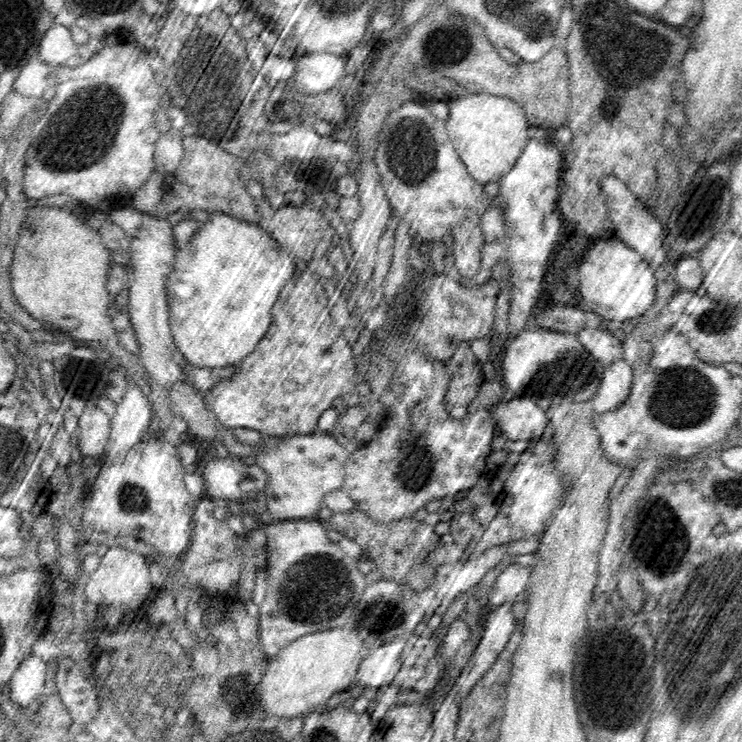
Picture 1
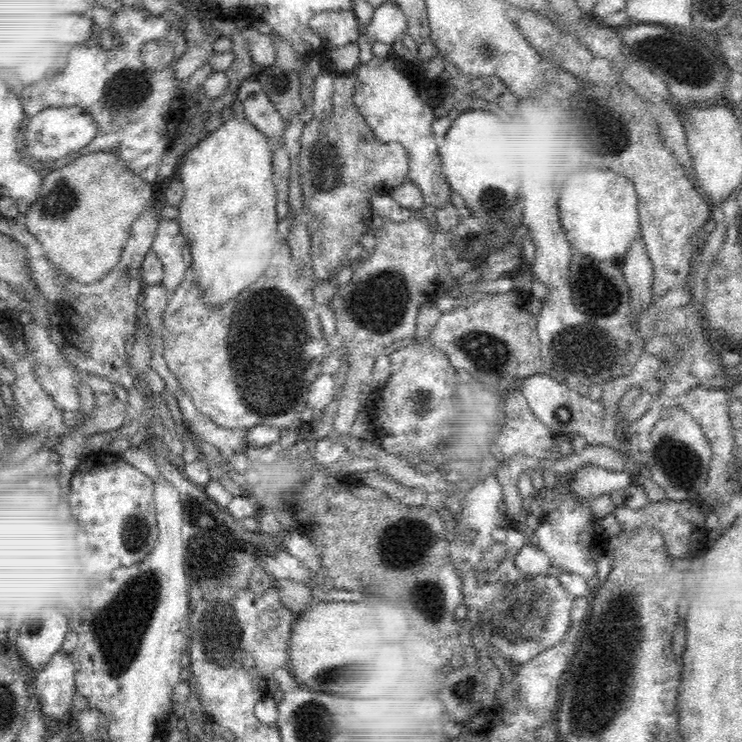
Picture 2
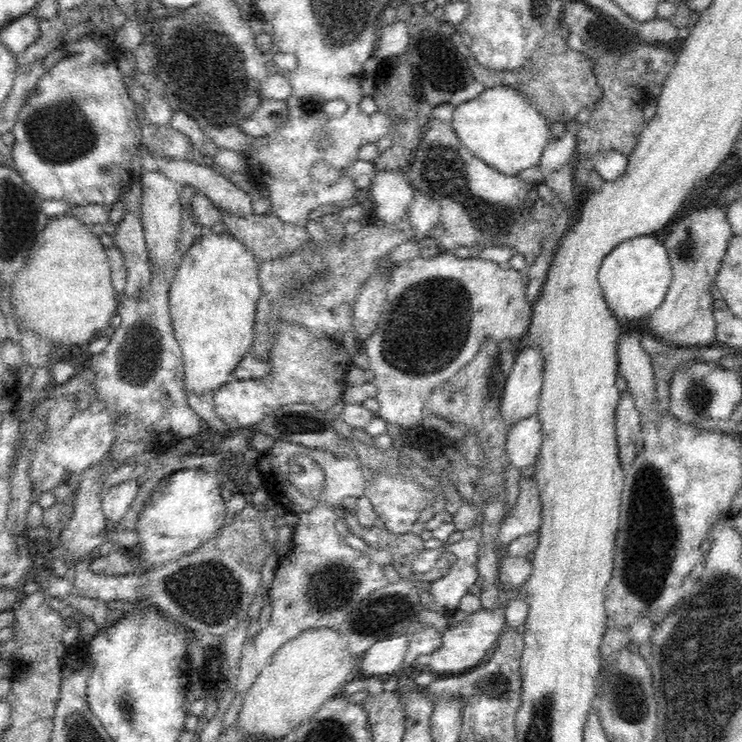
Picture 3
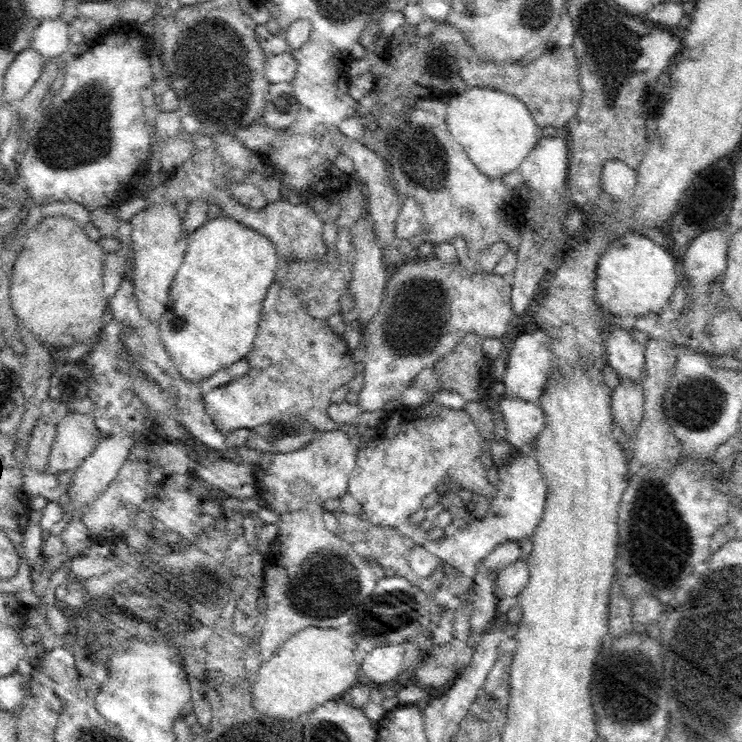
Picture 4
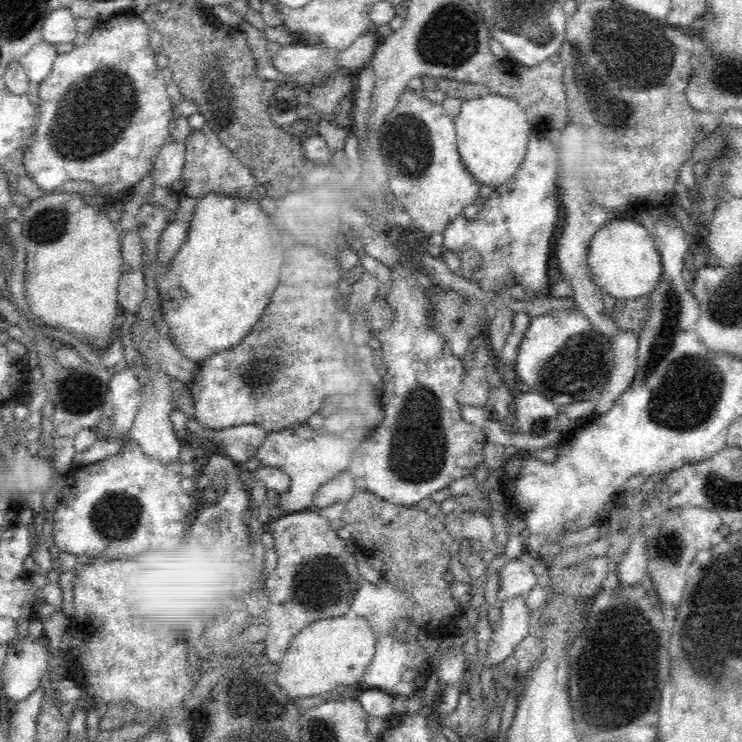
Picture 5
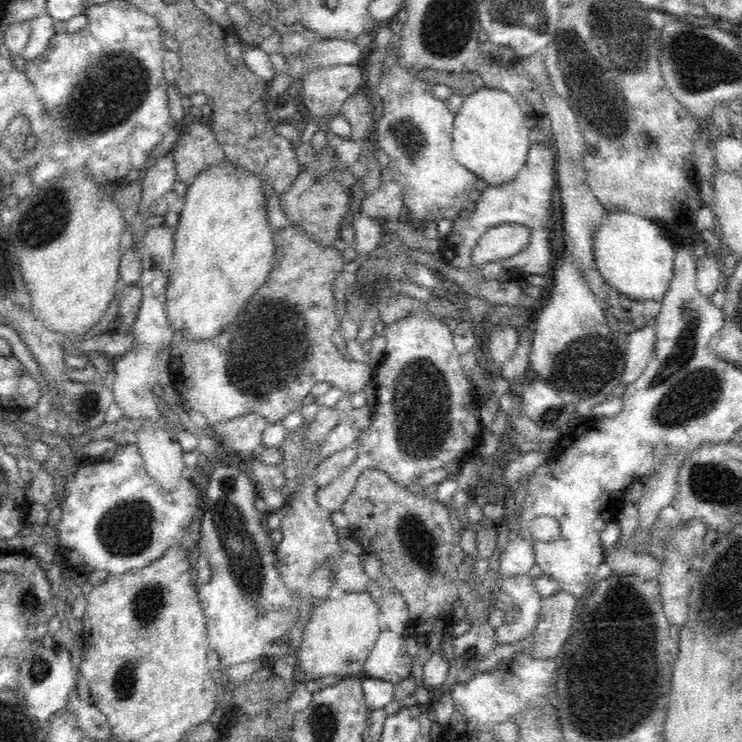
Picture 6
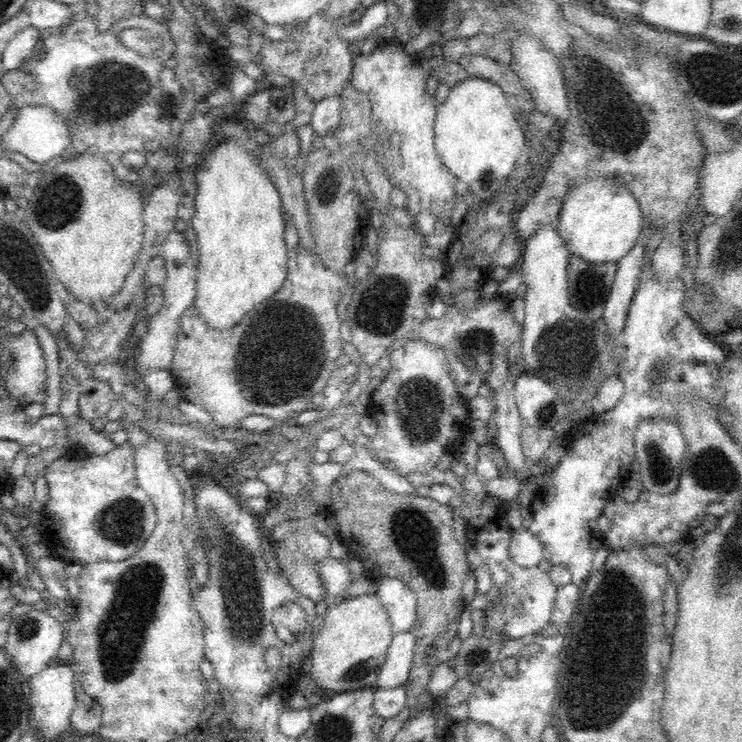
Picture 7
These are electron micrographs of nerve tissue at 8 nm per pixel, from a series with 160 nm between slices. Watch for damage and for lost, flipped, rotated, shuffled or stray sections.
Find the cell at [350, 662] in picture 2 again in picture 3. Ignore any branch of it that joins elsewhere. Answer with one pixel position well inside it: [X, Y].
[311, 668]

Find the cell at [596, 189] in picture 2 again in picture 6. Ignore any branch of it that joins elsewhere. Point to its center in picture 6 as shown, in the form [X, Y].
[634, 256]

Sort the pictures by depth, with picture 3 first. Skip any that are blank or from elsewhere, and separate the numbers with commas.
3, 4, 1, 5, 6, 7, 2

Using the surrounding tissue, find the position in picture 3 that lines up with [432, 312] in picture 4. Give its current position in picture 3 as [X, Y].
[446, 317]

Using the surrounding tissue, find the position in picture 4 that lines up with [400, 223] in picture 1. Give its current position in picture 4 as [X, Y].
[402, 220]

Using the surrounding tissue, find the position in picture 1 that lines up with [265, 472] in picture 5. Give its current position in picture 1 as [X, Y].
[263, 475]

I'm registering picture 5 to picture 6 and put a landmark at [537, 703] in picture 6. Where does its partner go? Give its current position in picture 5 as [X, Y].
[544, 705]

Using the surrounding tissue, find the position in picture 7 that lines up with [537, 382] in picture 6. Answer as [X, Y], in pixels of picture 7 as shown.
[525, 385]

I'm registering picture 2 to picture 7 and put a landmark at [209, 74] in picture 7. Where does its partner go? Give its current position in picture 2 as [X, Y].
[213, 70]

